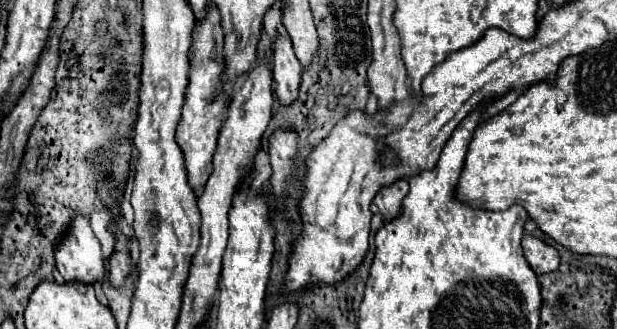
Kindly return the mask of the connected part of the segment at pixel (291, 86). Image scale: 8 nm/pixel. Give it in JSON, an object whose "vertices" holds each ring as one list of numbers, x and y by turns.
{"vertices":[[275,32,271,58,273,58,275,94,283,104,291,104,297,98,301,82,301,64,297,62,293,44,285,32]]}

